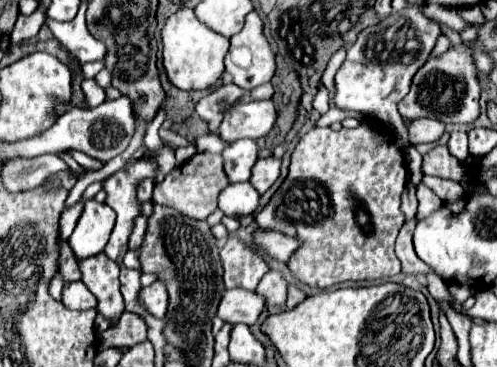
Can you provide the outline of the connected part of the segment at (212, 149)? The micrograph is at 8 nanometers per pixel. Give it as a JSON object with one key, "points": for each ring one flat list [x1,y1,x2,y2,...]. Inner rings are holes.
{"points":[[208,134,197,138,194,145,198,153,221,153,228,143,219,134]]}

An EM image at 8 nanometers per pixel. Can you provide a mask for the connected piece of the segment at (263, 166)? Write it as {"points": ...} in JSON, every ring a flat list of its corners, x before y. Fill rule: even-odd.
{"points":[[270,155,266,159,256,161,256,167,252,167,250,183,262,195,272,187,272,183,278,179,278,175,280,175,280,159]]}

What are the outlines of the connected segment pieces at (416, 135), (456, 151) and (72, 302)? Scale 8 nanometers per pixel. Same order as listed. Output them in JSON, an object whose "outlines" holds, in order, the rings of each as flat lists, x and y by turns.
{"outlines":[[[416,119,408,127,408,141,410,145,420,143,436,143,444,133,444,123,438,119]],[[454,131,450,135,450,141,448,141,448,151,458,157,460,161,464,161,468,157,468,137,464,131]],[[66,281,62,303,68,309,92,309,92,307,96,307,96,297,92,297,92,293,82,285,82,281,76,281,76,283]]]}

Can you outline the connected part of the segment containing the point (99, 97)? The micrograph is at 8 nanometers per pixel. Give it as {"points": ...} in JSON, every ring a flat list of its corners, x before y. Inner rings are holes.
{"points":[[84,79,82,81,82,93,84,93,84,101,88,107,96,107,100,103,104,103,106,95,104,95,104,89,96,85,94,79]]}

